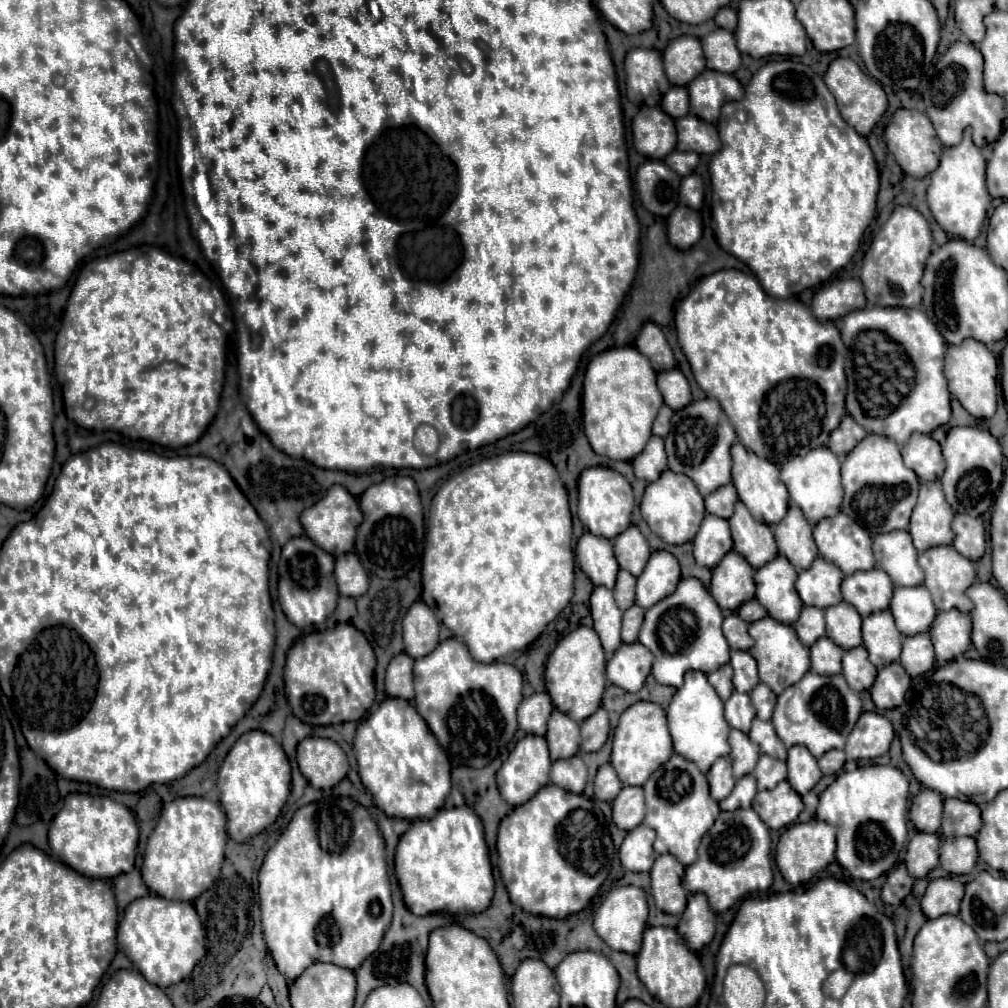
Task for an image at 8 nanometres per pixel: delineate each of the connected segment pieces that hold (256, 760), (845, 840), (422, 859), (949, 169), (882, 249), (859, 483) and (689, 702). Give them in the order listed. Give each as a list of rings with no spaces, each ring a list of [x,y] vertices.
[[[261,730],[243,734],[227,752],[221,768],[217,788],[221,792],[221,806],[227,814],[227,832],[233,842],[245,842],[251,836],[265,832],[279,816],[291,792],[291,766],[283,748]]]
[[[865,766],[843,772],[821,794],[817,818],[837,828],[837,862],[861,880],[879,878],[895,866],[907,842],[907,798],[909,782],[895,766]]]
[[[467,806],[441,808],[431,820],[415,820],[397,844],[395,872],[405,906],[417,916],[439,910],[479,914],[491,906],[495,892],[483,822]]]
[[[963,136],[957,146],[945,148],[939,168],[931,174],[931,184],[927,188],[927,204],[937,220],[937,224],[953,236],[963,240],[975,240],[987,218],[991,206],[991,196],[985,184],[985,158],[981,150],[973,144],[971,136]]]
[[[897,206],[883,228],[875,234],[873,244],[865,254],[865,266],[861,268],[861,282],[865,286],[867,302],[873,306],[899,306],[915,308],[921,304],[923,286],[921,276],[925,260],[931,252],[931,230],[927,220],[911,206]]]
[[[875,434],[865,436],[857,448],[845,456],[841,464],[841,476],[845,488],[841,510],[847,512],[847,516],[851,516],[871,536],[907,528],[907,520],[911,518],[913,506],[917,502],[919,478],[903,464],[901,452],[893,440]]]
[[[687,672],[683,686],[675,692],[667,708],[667,722],[675,752],[685,760],[695,762],[701,772],[707,772],[717,758],[723,758],[731,752],[727,744],[731,726],[723,716],[723,702],[719,700],[715,688],[711,688],[711,684],[707,682],[707,676],[703,672]]]

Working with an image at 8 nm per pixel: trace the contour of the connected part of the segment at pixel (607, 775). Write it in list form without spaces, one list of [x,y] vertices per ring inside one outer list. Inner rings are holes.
[[[603,764],[595,776],[595,798],[611,802],[619,794],[619,788],[623,788],[623,784],[615,776],[615,770],[611,768],[611,764]]]

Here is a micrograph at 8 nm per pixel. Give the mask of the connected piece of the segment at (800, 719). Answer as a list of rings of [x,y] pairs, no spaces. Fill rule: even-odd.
[[[807,672],[799,682],[787,688],[779,698],[773,712],[773,726],[787,748],[791,744],[803,744],[815,758],[823,756],[831,748],[843,748],[845,740],[861,716],[861,698],[843,680],[843,674],[819,676]],[[791,708],[797,708],[797,716],[791,720]]]

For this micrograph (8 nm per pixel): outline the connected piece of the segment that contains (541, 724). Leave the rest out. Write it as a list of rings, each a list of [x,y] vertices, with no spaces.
[[[547,692],[523,698],[523,702],[517,710],[519,728],[525,730],[527,734],[545,736],[547,720],[549,720],[551,712],[553,712],[553,704],[551,704],[551,698],[547,696]]]

